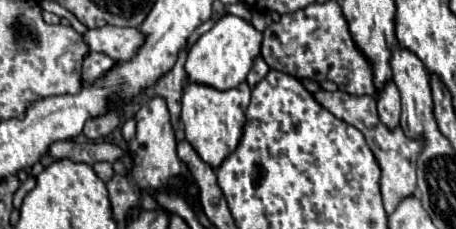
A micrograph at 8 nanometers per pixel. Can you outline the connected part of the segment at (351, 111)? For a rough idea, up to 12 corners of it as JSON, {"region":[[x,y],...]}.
{"region":[[343,91],[315,99],[365,135],[381,169],[385,211],[415,193],[423,139],[379,121],[375,99]]}

